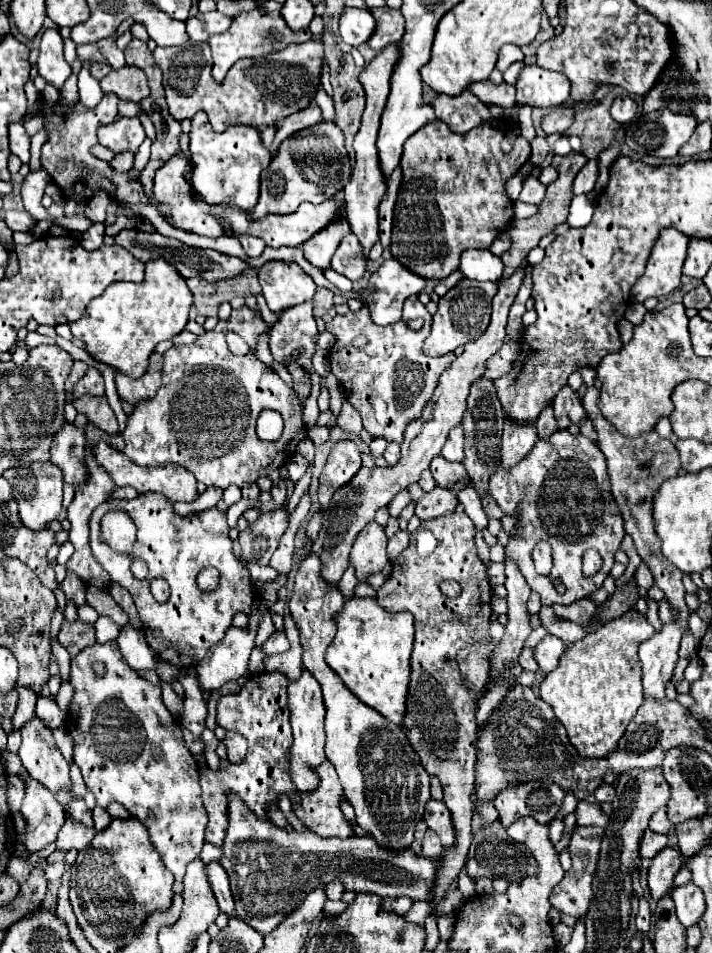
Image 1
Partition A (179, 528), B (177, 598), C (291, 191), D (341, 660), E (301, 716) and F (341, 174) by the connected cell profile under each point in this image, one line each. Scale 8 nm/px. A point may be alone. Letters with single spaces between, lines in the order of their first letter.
A B
C F
D
E

